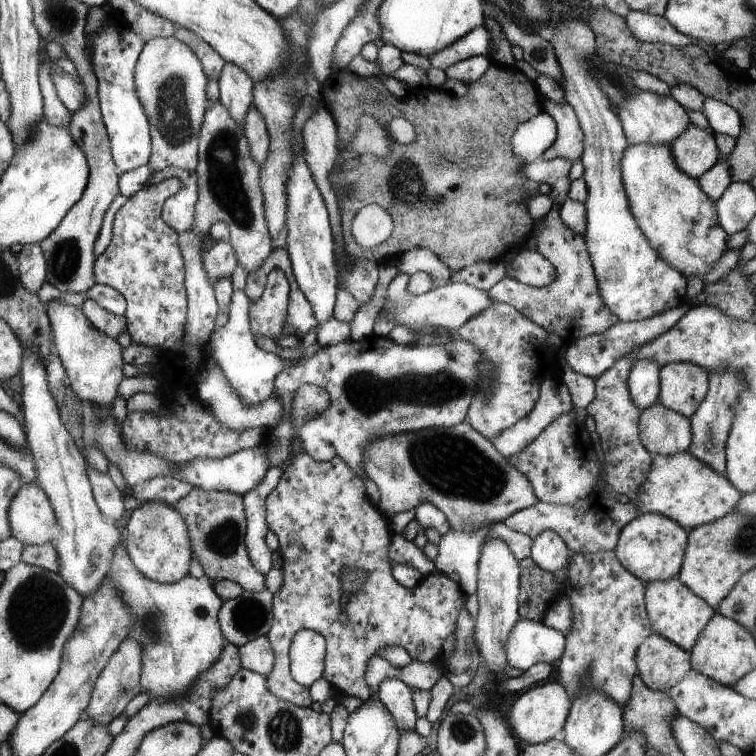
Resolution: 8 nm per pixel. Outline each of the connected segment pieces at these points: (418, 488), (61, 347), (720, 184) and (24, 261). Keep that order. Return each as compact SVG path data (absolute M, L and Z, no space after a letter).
M467 422L457 424L455 428L427 428L419 432L401 432L393 436L373 438L363 448L361 468L365 470L365 478L373 480L381 490L377 496L377 500L381 500L379 510L387 518L397 512L417 508L421 502L431 502L435 508L445 512L451 530L471 532L487 524L503 522L517 510L529 508L539 502L527 476L519 472L513 464L509 464L509 458L505 458L489 438L481 436Z
M51 300L47 304L47 316L51 322L53 342L57 346L57 356L61 358L61 364L67 372L69 384L79 400L83 402L97 402L105 408L111 406L113 398L117 396L117 384L123 378L121 374L121 346L117 340L113 340L107 332L101 332L95 328L87 316L81 312L81 308L61 304L57 300Z
M715 134L715 142L717 142L717 148L719 148L719 154L721 158L705 172L697 178L699 182L699 188L713 200L717 202L719 196L723 194L723 190L731 184L731 174L729 174L729 168L725 164L725 158L731 154L731 150L735 148L737 144L737 138L729 136L729 134Z
M25 244L19 254L15 254L19 260L19 272L21 272L21 284L37 294L39 288L47 282L49 276L49 262L45 260L45 252L39 244Z

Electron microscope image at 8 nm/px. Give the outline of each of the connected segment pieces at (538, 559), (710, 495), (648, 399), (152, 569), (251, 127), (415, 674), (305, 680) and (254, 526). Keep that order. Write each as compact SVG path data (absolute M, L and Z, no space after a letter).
M545 530L533 538L531 558L543 572L555 574L569 558L569 546L559 536L559 530Z
M681 452L675 456L653 456L651 468L645 476L645 482L639 484L635 492L637 516L641 514L663 514L677 522L683 530L693 530L703 524L711 524L725 514L731 514L743 494L721 474L713 472L707 464Z
M639 360L629 372L627 388L631 402L639 412L653 406L659 398L659 366L651 360Z
M157 502L139 504L139 508L131 512L125 528L121 528L121 544L133 558L133 564L145 578L157 584L177 584L179 580L189 576L189 558L193 552L189 550L189 538L189 528L183 516L171 506Z
M253 104L245 116L245 128L243 130L245 130L247 144L249 144L251 160L261 170L261 166L265 164L267 154L269 154L269 132L267 132L267 126L265 126L261 112Z
M371 656L365 666L365 682L371 688L371 694L375 696L379 684L383 678L395 678L411 686L411 690L431 690L433 684L441 678L441 672L435 668L435 662L421 664L411 662L407 668L395 668L381 656Z
M303 628L293 634L293 640L287 650L289 676L293 682L309 688L323 676L327 654L325 646L325 638L311 628Z
M299 438L291 440L289 444L289 450L287 450L287 460L281 462L279 466L275 468L269 468L263 476L263 480L251 488L241 500L243 500L243 506L245 506L245 550L247 550L247 556L251 560L251 566L261 572L263 576L273 568L273 558L271 558L271 552L267 550L265 546L265 534L267 534L267 520L265 520L265 498L267 494L275 488L275 484L281 480L281 474L285 472L285 468L291 464L293 456L297 454L303 454L305 448L303 448L303 442Z

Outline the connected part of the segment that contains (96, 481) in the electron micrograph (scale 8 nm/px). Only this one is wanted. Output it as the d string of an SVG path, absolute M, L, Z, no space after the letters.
M87 468L87 474L89 474L89 480L91 480L91 490L93 490L93 498L95 498L97 508L101 510L105 520L115 524L125 514L123 496L113 486L113 482L107 474L103 476L103 474L99 474L97 470L91 470L91 468Z

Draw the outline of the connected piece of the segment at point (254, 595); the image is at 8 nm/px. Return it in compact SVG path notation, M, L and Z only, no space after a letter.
M261 590L261 592L243 592L233 600L225 600L221 604L219 610L219 624L221 624L221 632L227 640L227 644L235 644L237 648L245 646L247 642L265 636L271 630L271 620L273 616L273 594L269 590Z

